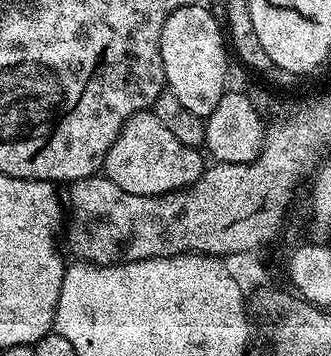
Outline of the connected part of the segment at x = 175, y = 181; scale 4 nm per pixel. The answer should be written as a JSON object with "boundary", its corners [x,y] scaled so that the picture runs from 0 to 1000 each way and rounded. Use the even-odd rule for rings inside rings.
{"boundary":[[[465,312],[417,315],[402,320],[378,346],[366,376],[341,399],[341,410],[323,424],[323,441],[311,458],[308,480],[326,506],[353,511],[366,534],[417,551],[505,551],[514,539],[550,539],[607,500],[619,469],[616,430],[598,413],[565,413],[523,382],[520,368],[468,326]]]}

